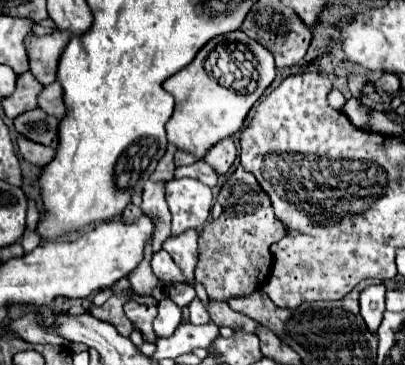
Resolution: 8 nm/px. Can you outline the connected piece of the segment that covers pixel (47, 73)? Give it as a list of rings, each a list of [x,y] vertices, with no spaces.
[[[54,31],[50,35],[32,35],[26,43],[28,57],[30,57],[30,71],[32,75],[42,81],[42,85],[50,85],[56,81],[56,69],[64,45],[68,45],[70,33],[68,31]]]

